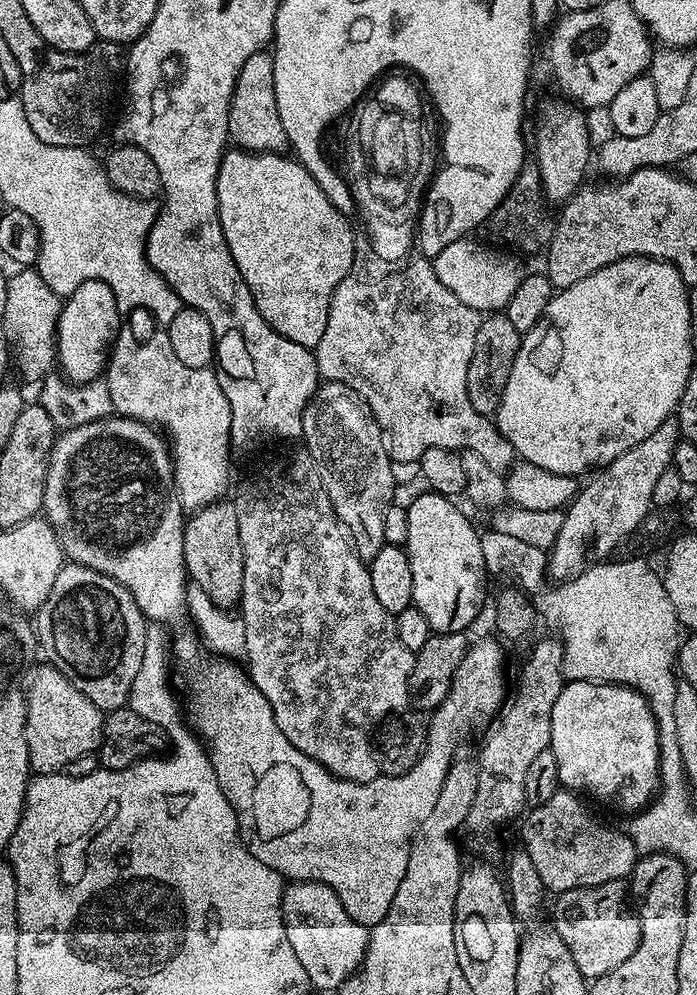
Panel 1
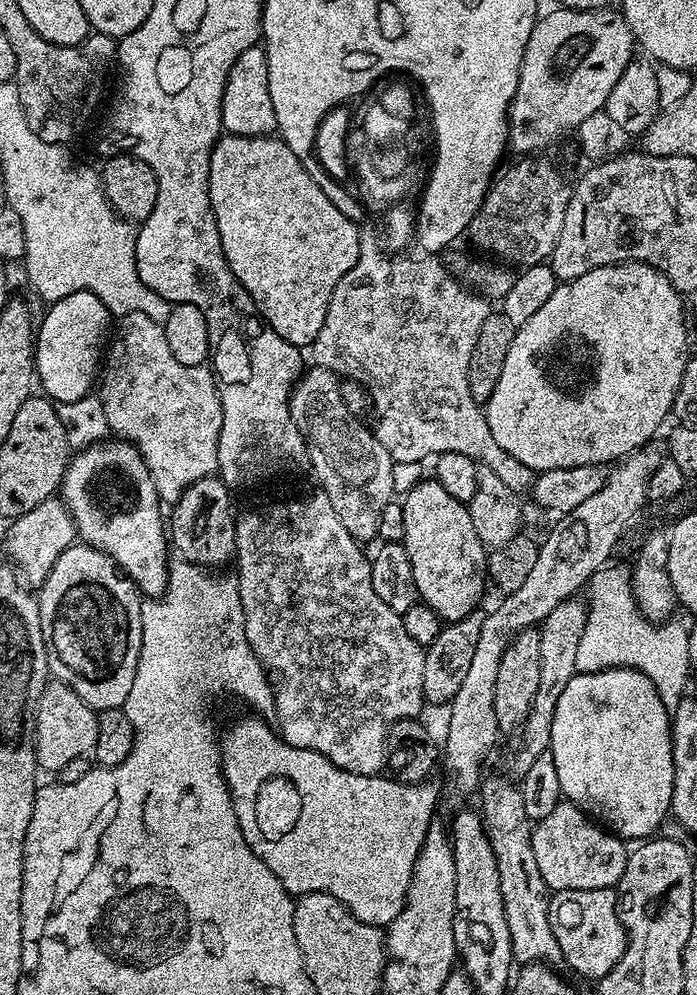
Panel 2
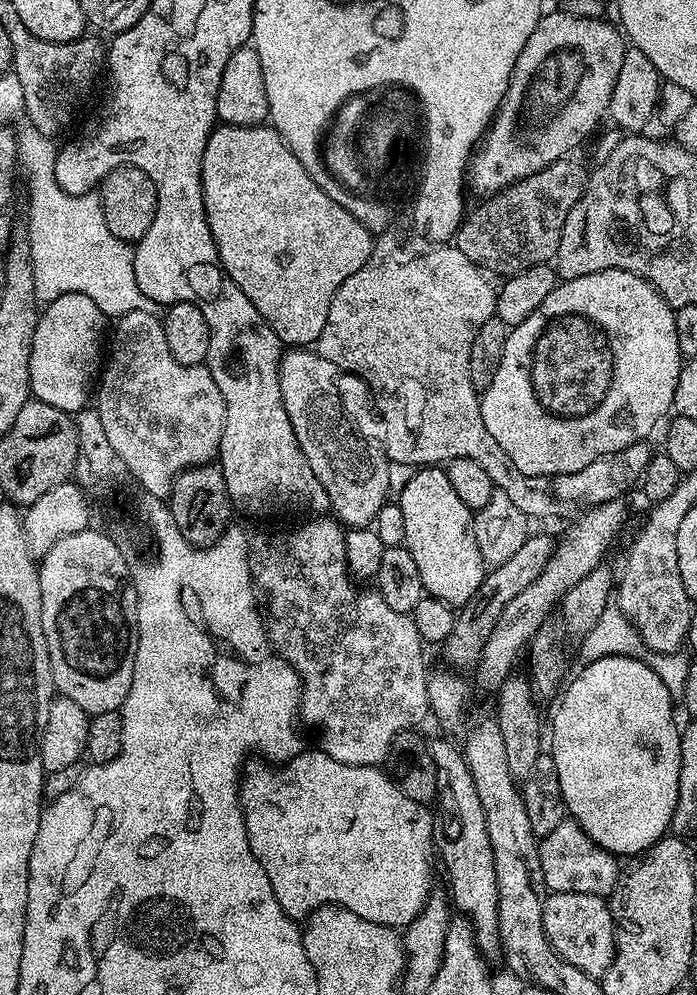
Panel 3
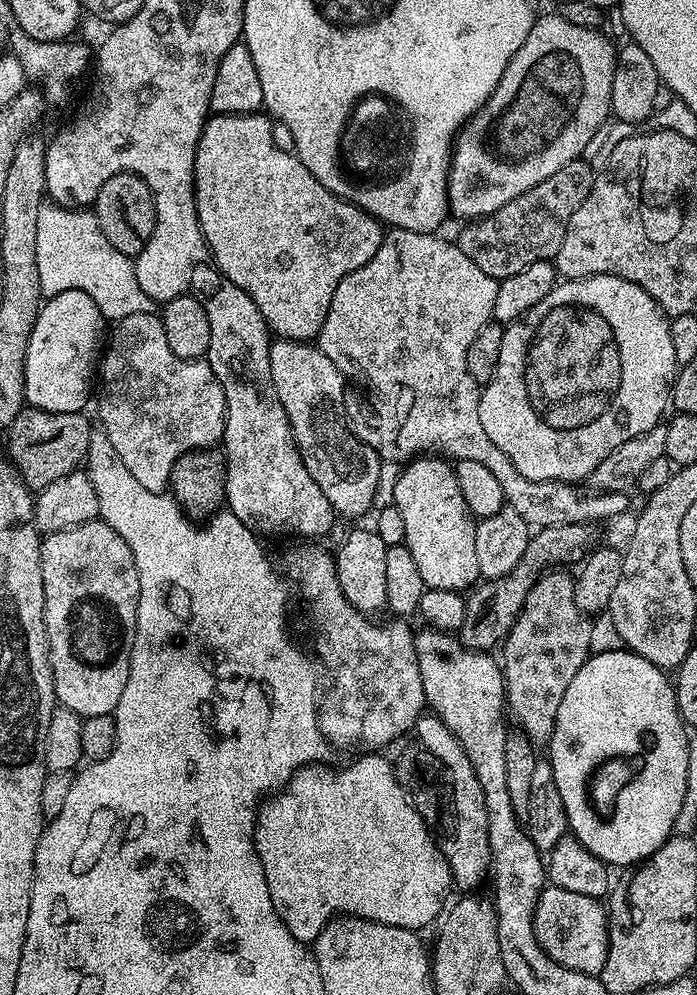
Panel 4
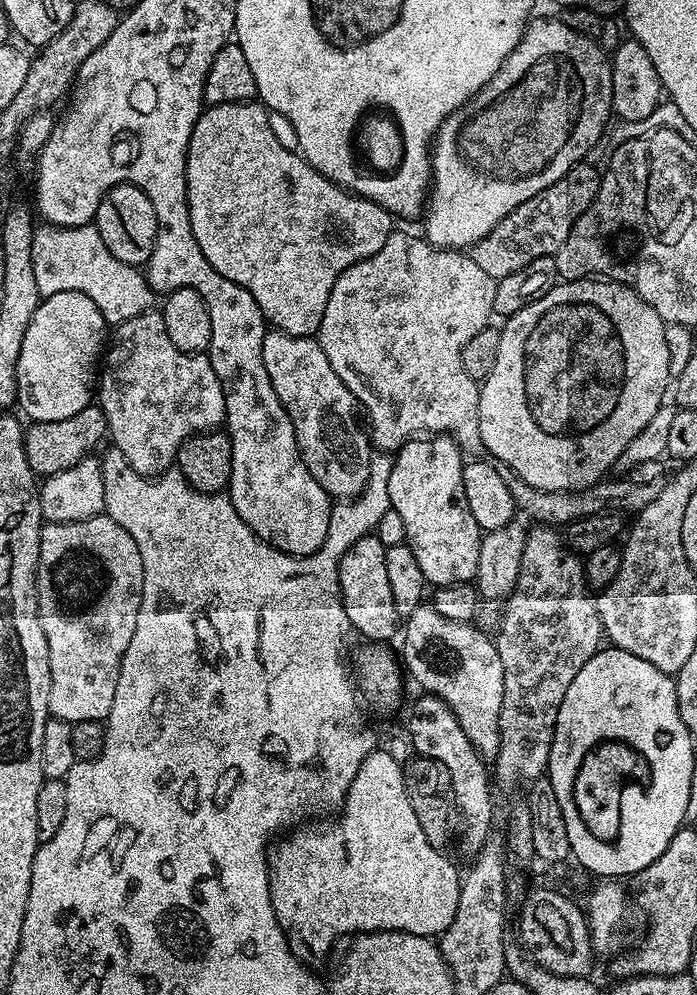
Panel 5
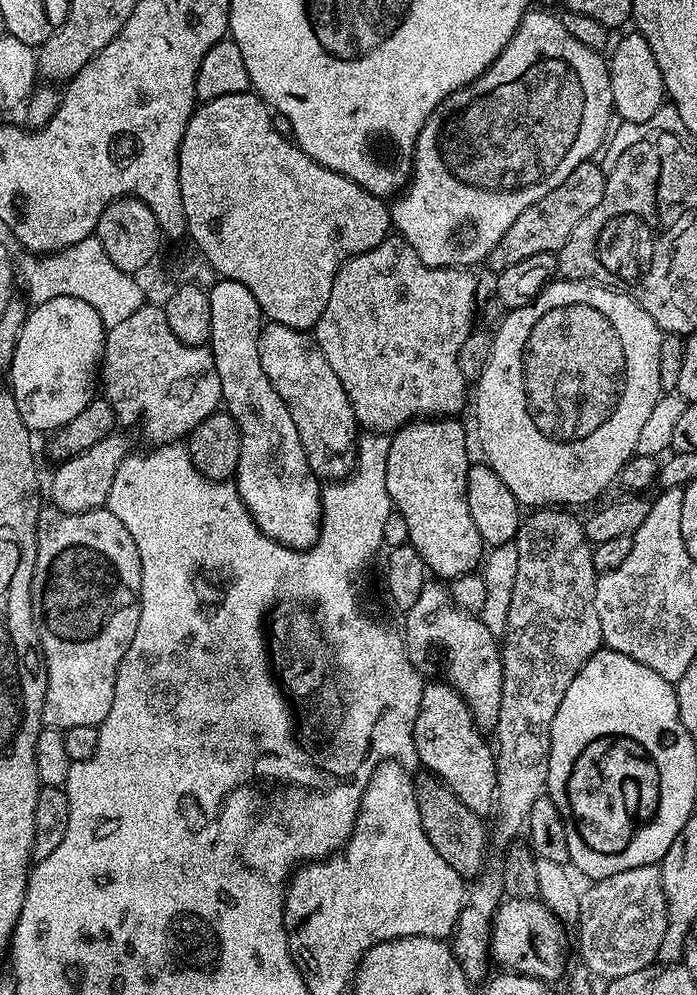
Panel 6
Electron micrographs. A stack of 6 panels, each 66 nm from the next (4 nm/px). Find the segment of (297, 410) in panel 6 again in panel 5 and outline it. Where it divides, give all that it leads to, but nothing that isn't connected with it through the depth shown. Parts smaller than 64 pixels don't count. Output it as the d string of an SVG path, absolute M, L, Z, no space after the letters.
M275 330L265 331L262 342L262 363L266 366L266 374L270 374L270 386L274 386L274 394L278 394L286 414L290 414L300 456L306 462L310 474L314 474L318 486L322 486L322 490L326 490L333 498L359 496L370 478L374 448L365 429L363 432L359 422L356 421L356 412L358 416L356 400L342 382L342 378L334 374L334 366L330 366L330 358L326 358L319 339Z

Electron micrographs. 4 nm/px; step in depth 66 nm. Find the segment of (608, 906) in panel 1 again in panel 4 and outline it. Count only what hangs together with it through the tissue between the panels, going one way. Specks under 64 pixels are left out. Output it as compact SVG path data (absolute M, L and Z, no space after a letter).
M551 886L545 887L536 903L536 913L532 916L532 925L534 926L536 941L540 943L546 955L554 958L554 962L558 962L570 970L578 970L591 976L599 976L602 966L606 966L606 958L608 957L608 913L605 905L597 897L573 894L571 890L562 890Z

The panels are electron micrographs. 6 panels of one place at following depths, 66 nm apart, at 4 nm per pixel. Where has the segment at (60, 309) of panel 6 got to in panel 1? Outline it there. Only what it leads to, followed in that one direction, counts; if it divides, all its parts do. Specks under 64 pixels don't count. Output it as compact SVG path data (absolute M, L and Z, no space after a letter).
M87 280L67 296L57 322L55 355L65 381L84 384L105 371L110 359L110 349L122 328L120 320L122 314L106 282Z

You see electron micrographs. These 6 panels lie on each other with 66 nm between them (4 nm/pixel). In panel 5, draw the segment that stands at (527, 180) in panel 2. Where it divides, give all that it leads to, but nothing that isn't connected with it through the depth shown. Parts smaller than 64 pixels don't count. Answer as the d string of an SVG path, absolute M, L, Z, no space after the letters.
M588 162L573 166L554 186L546 186L542 194L534 194L534 198L522 202L522 206L514 206L502 222L498 222L486 238L472 245L470 255L478 267L490 274L496 281L506 278L506 274L514 274L514 270L522 270L522 266L530 266L534 258L555 256L556 251L566 242L574 222L592 205L598 194L601 173L595 172Z

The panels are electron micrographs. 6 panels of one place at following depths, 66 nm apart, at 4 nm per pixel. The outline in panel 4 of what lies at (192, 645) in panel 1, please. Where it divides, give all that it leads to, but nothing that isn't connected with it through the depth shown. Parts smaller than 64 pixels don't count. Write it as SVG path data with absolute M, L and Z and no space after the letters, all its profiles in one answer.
M364 754L361 760L353 762L349 768L340 768L334 772L330 768L322 768L323 765L309 765L292 773L292 781L275 793L271 798L265 799L258 809L256 818L256 830L252 837L256 843L256 853L264 867L266 874L266 886L270 890L270 902L274 902L274 910L278 918L294 934L296 940L301 940L306 946L311 945L318 938L318 934L334 918L341 916L357 916L359 920L373 920L386 926L398 926L399 928L410 928L413 930L424 930L427 924L435 925L441 919L445 911L444 899L448 891L453 891L454 885L450 866L446 858L440 852L440 845L428 833L429 821L418 814L416 805L404 792L404 788L398 782L396 770L391 759L387 760L384 754Z

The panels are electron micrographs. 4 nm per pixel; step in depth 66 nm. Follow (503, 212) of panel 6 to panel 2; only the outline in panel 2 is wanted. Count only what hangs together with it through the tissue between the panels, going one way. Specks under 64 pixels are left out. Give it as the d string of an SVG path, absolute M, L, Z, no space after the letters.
M559 6L553 7L553 12L548 12L539 17L534 26L534 30L530 34L530 38L526 42L526 50L522 58L522 66L518 74L518 90L512 99L512 105L508 108L508 142L511 151L520 153L516 154L540 154L543 148L548 148L551 144L556 144L564 135L575 133L576 128L582 122L586 122L586 118L590 118L590 114L601 111L605 102L610 98L610 90L614 90L614 82L618 82L618 78L622 78L622 72L626 70L626 66L634 58L634 41L632 31L623 15L619 11L612 12L611 7L599 8L593 12L579 12L578 10L566 10Z

